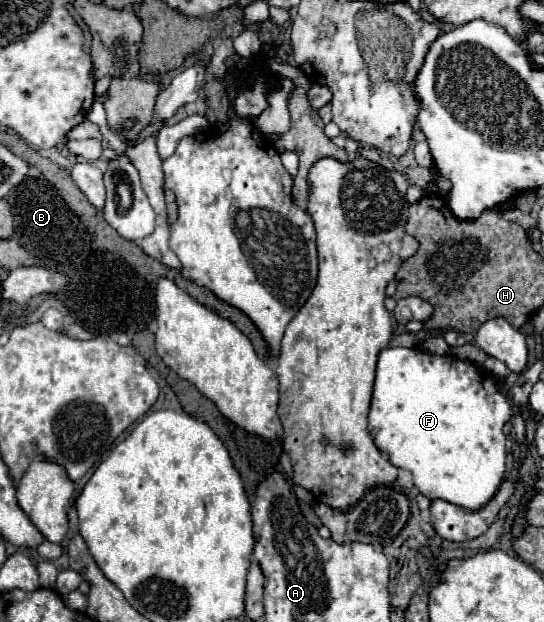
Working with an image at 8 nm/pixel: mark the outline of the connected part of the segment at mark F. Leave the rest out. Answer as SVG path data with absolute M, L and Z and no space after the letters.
M386 347L378 353L368 431L392 465L412 473L414 485L428 499L444 499L470 511L484 507L494 497L506 473L506 435L502 427L510 417L512 407L498 381L470 361L408 347Z

